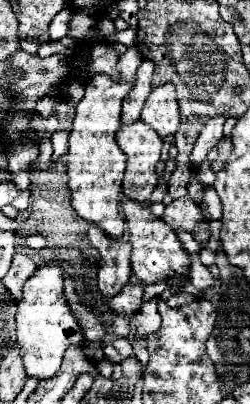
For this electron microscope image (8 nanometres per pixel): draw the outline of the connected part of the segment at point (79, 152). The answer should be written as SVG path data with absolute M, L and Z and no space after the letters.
M128 49L118 59L118 73L120 79L114 81L110 75L98 73L86 83L86 95L76 105L76 117L74 127L70 131L70 143L66 153L66 165L68 165L68 187L72 191L72 207L74 211L90 221L102 227L104 233L110 237L120 237L126 229L126 221L120 213L120 185L122 175L126 167L126 155L116 143L116 131L120 129L120 105L126 93L130 91L132 77L142 63L142 55L138 49Z

